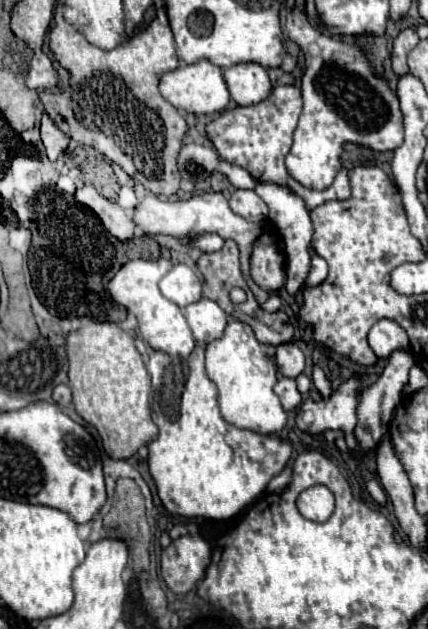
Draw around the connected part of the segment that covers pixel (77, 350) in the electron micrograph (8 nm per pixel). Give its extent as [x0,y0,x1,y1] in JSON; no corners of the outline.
[67,321,159,459]

